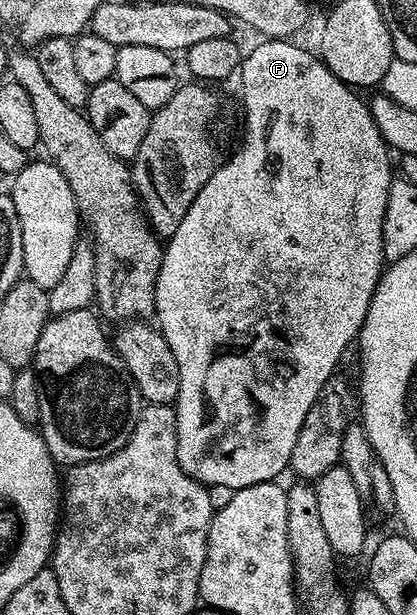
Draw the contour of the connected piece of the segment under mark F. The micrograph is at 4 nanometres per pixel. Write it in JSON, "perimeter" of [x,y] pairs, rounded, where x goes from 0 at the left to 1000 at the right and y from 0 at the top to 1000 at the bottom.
{"perimeter":[[[626,63],[619,68],[619,73],[600,86],[595,81],[585,88],[573,114],[573,127],[578,125],[578,164],[588,169],[588,218],[578,223],[578,237],[532,268],[528,263],[513,273],[506,291],[496,291],[496,298],[487,298],[487,311],[477,311],[477,317],[468,317],[468,330],[458,330],[458,343],[448,343],[448,350],[439,350],[439,363],[429,363],[429,376],[420,376],[420,382],[403,387],[400,397],[393,400],[386,413],[386,433],[381,434],[376,465],[372,467],[372,486],[367,488],[374,527],[381,530],[386,543],[400,551],[400,564],[410,564],[410,577],[420,577],[420,590],[429,590],[429,642],[420,654],[429,759],[439,759],[439,766],[448,766],[448,772],[458,772],[494,792],[523,789],[525,792],[554,792],[561,798],[583,792],[602,792],[612,785],[664,782],[671,777],[671,769],[679,766],[686,767],[693,763],[698,733],[707,733],[707,714],[717,714],[717,694],[727,694],[727,681],[736,681],[736,668],[746,668],[746,662],[770,647],[770,641],[777,639],[779,628],[801,618],[803,608],[799,605],[806,603],[808,592],[815,590],[818,579],[827,574],[827,566],[844,554],[849,559],[863,550],[866,533],[880,519],[880,499],[890,499],[890,486],[899,480],[899,467],[909,460],[914,446],[928,431],[923,403],[918,402],[918,356],[923,354],[933,307],[947,293],[947,268],[945,263],[942,268],[933,263],[938,244],[923,234],[918,220],[890,187],[878,159],[866,159],[873,156],[849,140],[830,138],[827,133],[813,130],[779,107],[779,101],[770,98],[767,91],[753,81],[748,86],[746,81],[729,80],[722,73],[710,73],[710,65]]]}

